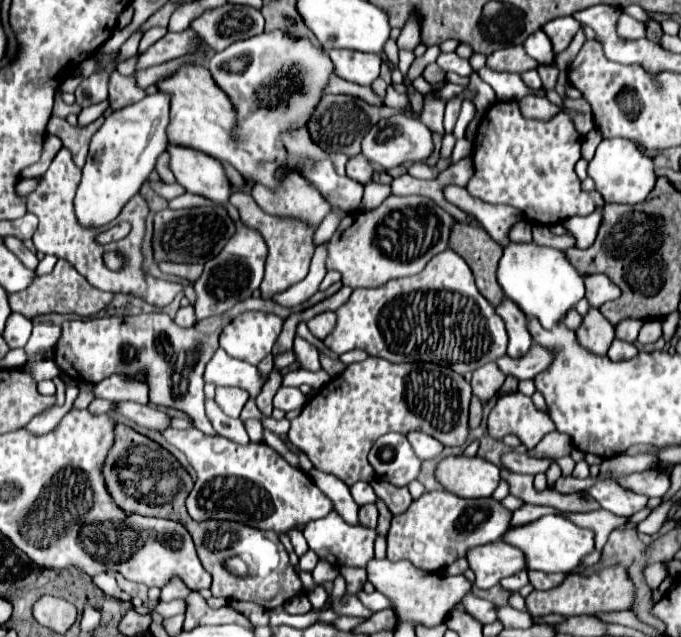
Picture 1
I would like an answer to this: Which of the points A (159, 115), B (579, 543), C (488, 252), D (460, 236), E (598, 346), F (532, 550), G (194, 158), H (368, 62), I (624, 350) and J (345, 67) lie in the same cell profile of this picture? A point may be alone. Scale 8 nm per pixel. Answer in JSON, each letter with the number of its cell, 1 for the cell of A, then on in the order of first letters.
{"A":1,"B":2,"C":3,"D":3,"E":4,"F":2,"G":5,"H":6,"I":7,"J":6}

